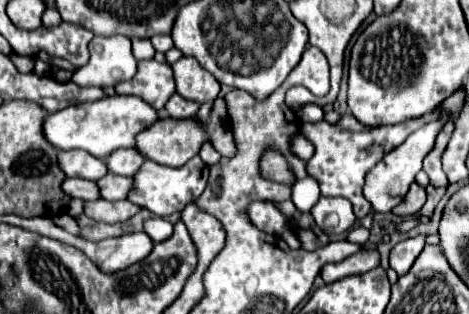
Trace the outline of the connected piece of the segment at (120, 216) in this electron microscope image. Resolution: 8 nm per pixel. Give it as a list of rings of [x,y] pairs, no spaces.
[[[93,200],[83,204],[83,214],[97,220],[97,222],[125,222],[131,218],[135,212],[139,212],[139,206],[131,204],[129,200],[117,200],[117,202],[107,202],[107,200]]]

